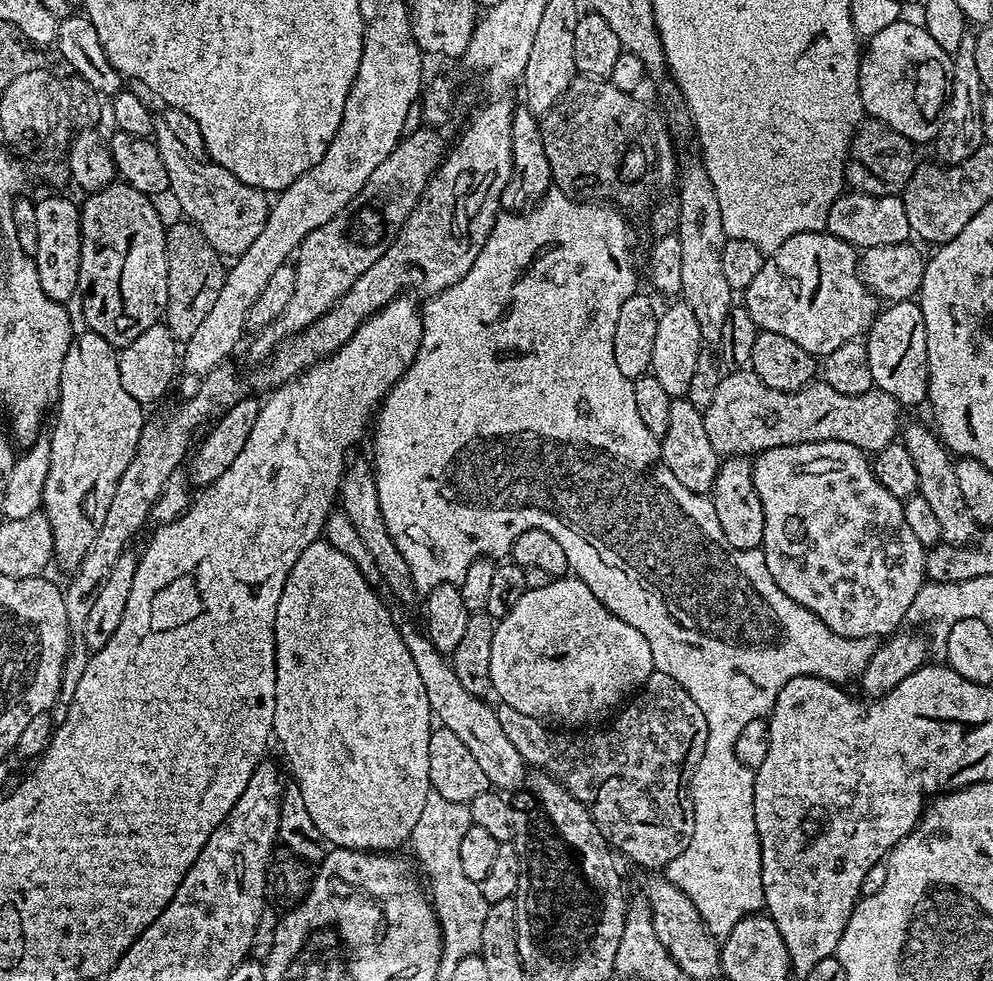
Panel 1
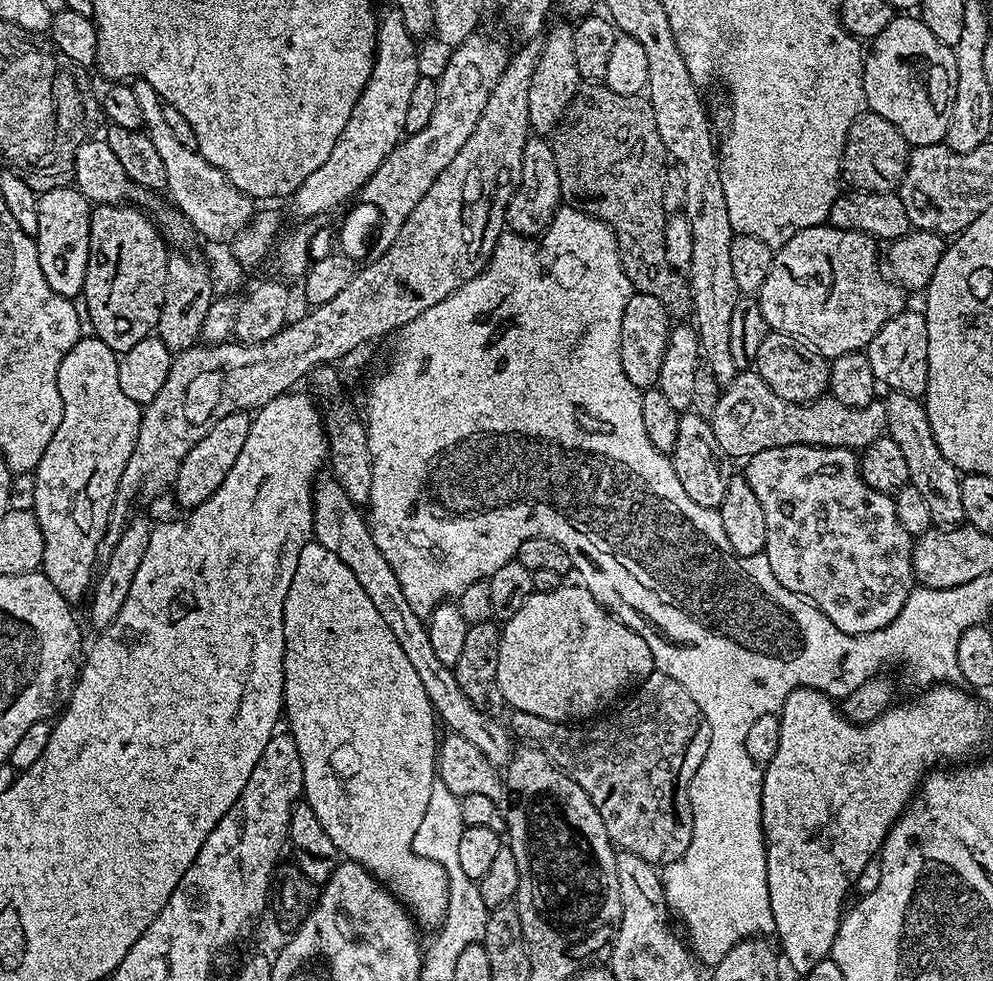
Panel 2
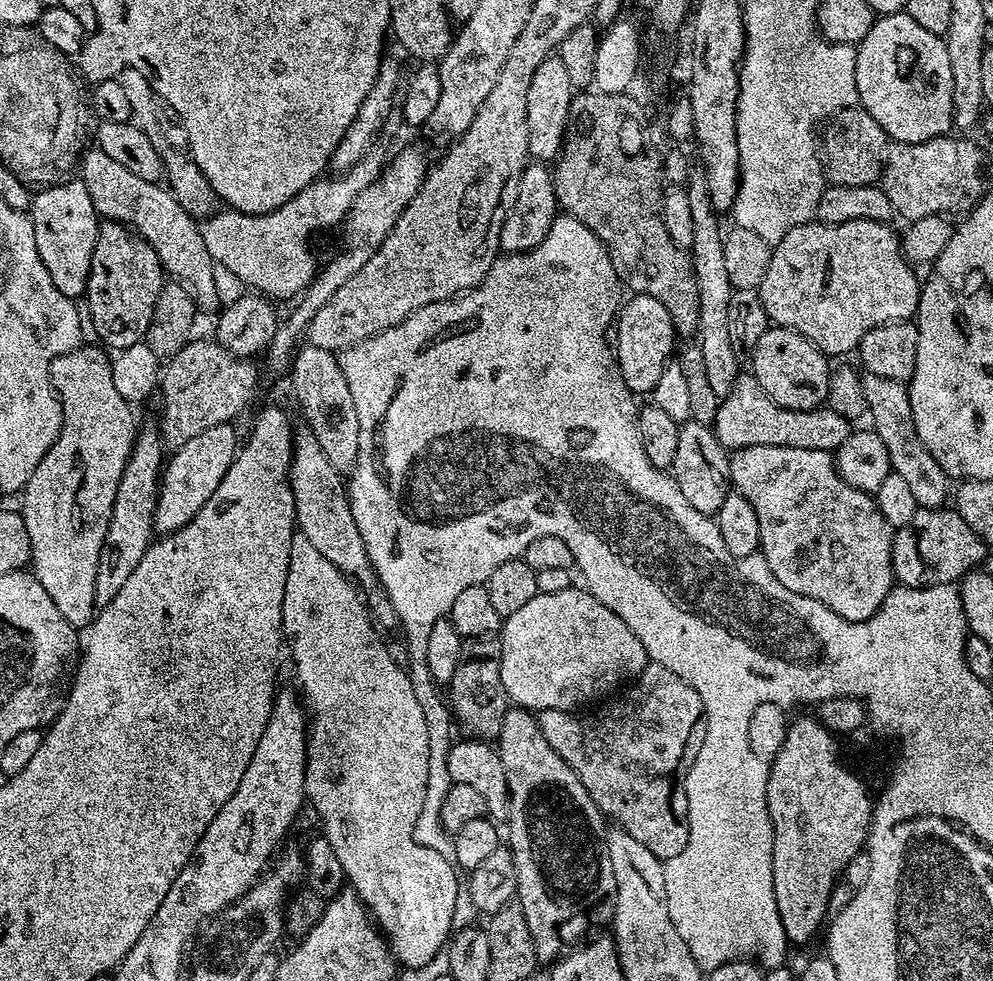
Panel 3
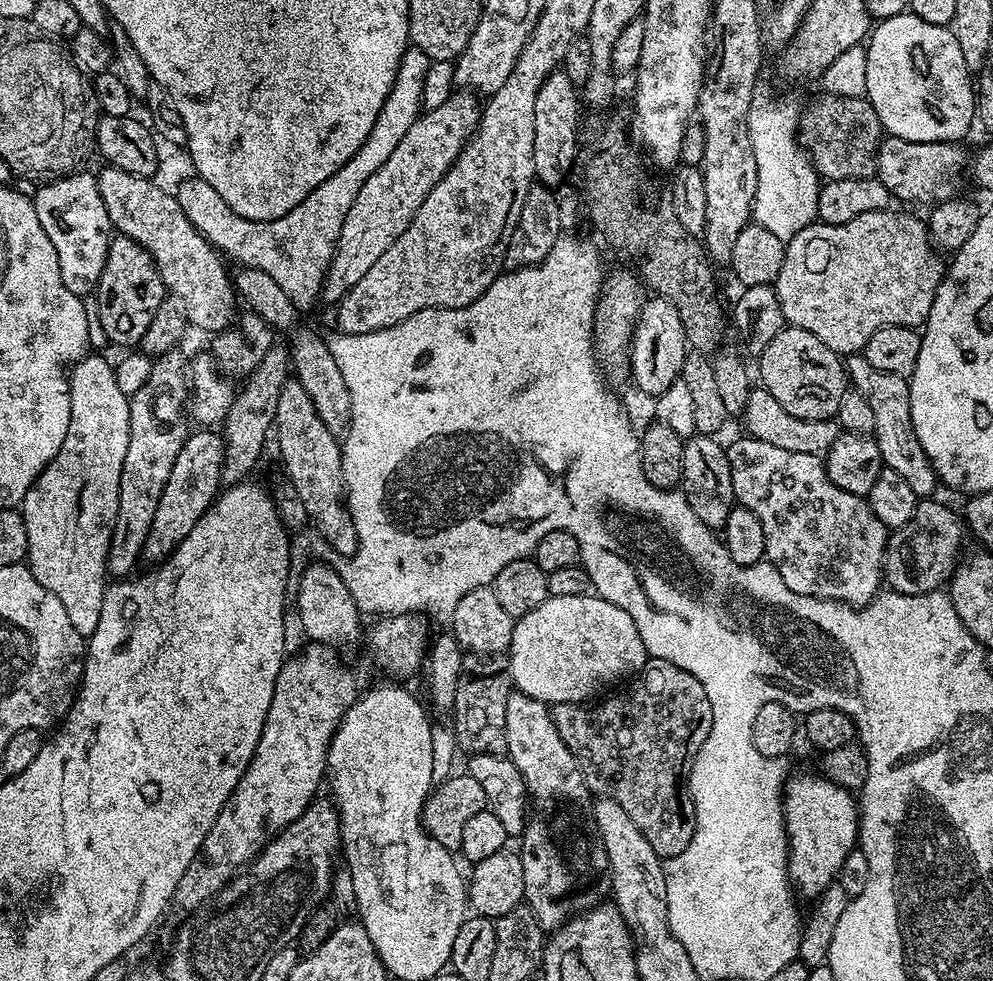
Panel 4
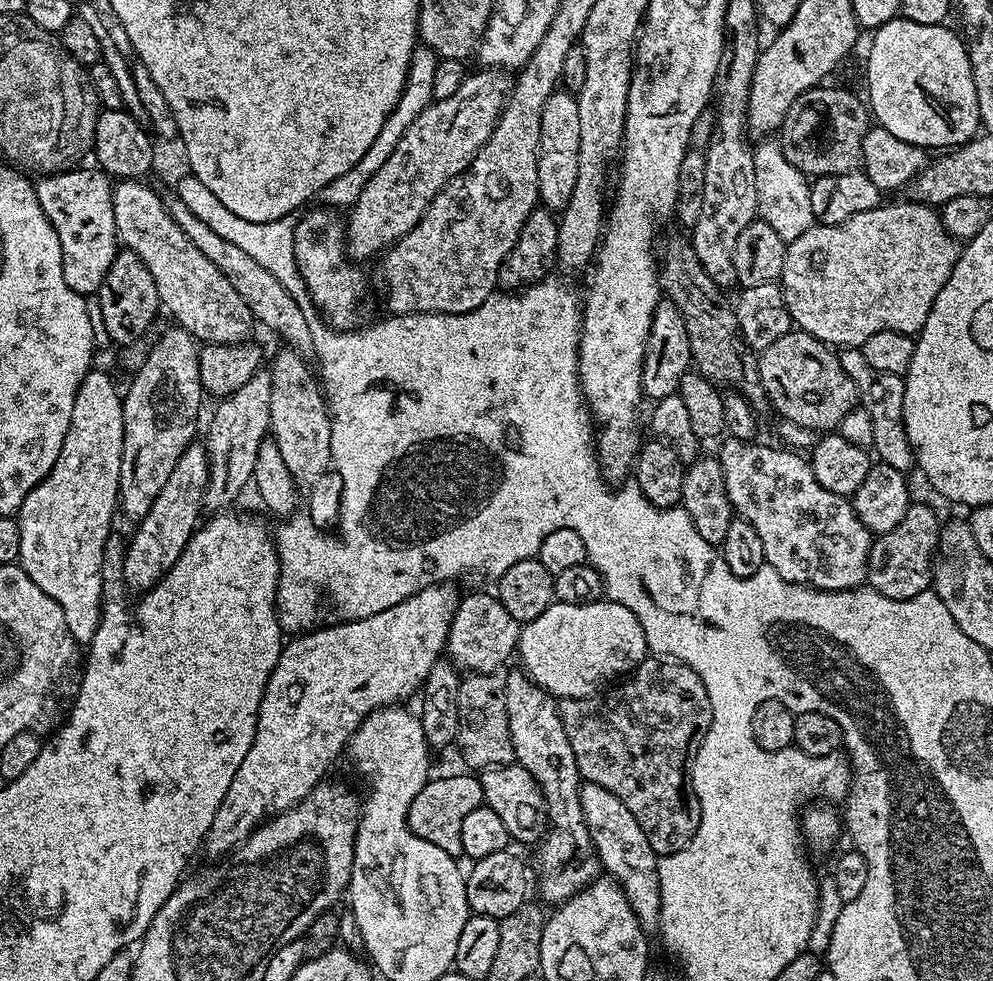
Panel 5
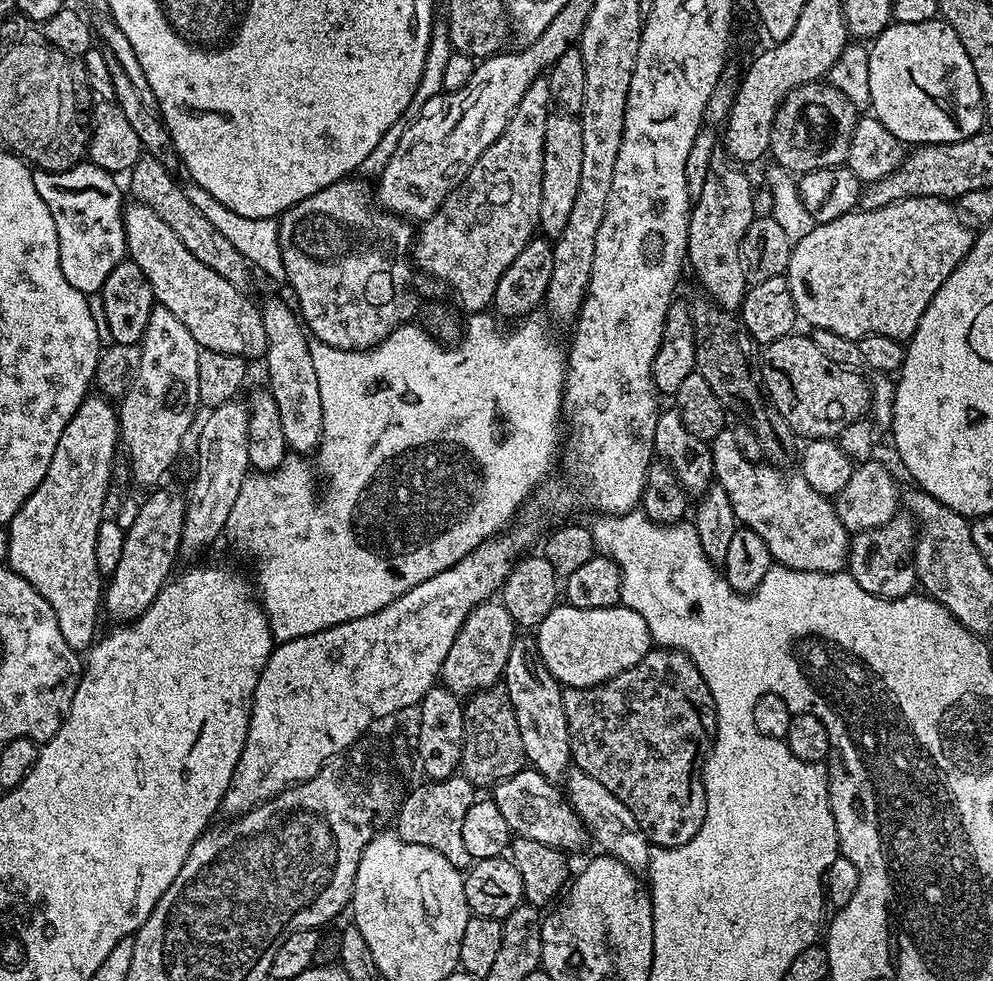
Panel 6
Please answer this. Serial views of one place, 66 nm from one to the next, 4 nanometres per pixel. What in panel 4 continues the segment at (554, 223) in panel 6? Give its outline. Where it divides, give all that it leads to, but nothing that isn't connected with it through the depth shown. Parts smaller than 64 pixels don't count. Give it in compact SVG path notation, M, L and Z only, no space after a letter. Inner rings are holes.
M562 70L552 72L550 78L546 78L546 82L542 84L542 90L538 90L538 99L534 102L534 170L536 171L535 179L545 186L557 186L556 184L562 183L571 174L572 167L575 164L577 167L578 148L576 152L576 135L580 132L580 108L582 109L582 100L578 95L578 86L574 82L570 82L570 78Z

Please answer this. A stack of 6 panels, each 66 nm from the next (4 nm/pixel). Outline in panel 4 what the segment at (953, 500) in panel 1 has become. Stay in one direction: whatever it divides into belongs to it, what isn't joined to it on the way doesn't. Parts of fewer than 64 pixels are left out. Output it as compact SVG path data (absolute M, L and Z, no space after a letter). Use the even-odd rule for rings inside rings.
M852 354L847 357L846 376L851 387L853 384L860 391L866 412L874 416L871 435L882 454L885 469L898 474L898 478L902 478L902 482L906 482L906 486L914 490L917 498L931 497L935 493L932 491L938 488L938 481L930 458L926 458L926 450L922 450L922 442L918 442L914 434L914 422L910 418L908 380L903 376L882 374L882 370L874 370L874 366L866 362L863 354Z

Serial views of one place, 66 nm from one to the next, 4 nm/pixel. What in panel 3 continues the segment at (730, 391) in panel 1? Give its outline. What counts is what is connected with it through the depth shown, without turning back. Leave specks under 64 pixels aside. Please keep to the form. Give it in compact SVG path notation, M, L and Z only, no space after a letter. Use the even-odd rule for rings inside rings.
M751 374L741 375L729 396L720 400L720 409L716 411L714 421L716 437L719 438L722 447L729 450L746 446L778 446L779 448L801 448L802 450L822 450L835 453L836 449L849 443L848 426L850 426L850 420L845 416L840 416L828 406L813 408L810 412L798 412L778 406L778 402L774 402L770 394L762 390L762 386Z

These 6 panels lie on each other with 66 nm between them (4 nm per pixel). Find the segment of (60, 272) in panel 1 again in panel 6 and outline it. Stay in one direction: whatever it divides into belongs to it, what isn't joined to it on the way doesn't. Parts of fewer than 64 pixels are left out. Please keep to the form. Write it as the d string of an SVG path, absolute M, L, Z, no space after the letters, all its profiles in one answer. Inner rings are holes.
M81 162L71 166L61 167L54 172L43 170L33 171L34 186L46 202L50 210L50 218L54 218L54 226L58 230L58 254L62 274L66 274L66 282L74 286L74 290L85 294L99 293L106 278L110 278L110 270L118 266L125 259L124 247L124 210L125 201L120 201L120 188L116 185L117 177L113 173L102 170L91 162Z

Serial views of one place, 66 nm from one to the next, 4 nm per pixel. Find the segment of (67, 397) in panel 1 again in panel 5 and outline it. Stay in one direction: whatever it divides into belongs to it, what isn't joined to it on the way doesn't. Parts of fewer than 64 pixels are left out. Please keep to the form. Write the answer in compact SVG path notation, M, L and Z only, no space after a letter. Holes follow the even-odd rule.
M99 370L88 372L86 378L82 378L82 386L78 386L78 394L74 398L74 414L70 414L70 430L66 430L66 442L62 442L62 450L58 454L58 462L54 462L54 466L50 470L48 477L34 490L30 490L26 502L22 502L18 513L18 523L20 525L20 559L18 563L24 569L24 573L30 578L30 582L34 582L34 586L38 586L38 590L50 594L50 598L54 598L54 602L58 602L58 606L62 606L62 614L66 617L66 626L70 626L70 634L76 640L77 644L81 646L91 644L94 634L100 625L102 601L106 596L106 585L103 578L100 577L100 567L104 561L104 544L108 541L109 535L113 531L112 515L117 515L118 512L123 441L124 402L121 389L116 389L115 382L106 373L99 372Z

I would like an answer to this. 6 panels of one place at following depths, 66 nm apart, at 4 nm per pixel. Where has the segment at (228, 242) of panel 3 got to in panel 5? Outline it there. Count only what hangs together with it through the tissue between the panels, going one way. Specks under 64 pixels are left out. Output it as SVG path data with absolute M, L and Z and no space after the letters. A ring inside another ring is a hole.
M416 47L410 60L408 81L402 90L400 101L396 103L394 110L386 118L386 122L382 122L382 130L378 130L378 138L374 138L374 146L370 146L370 150L366 150L366 154L362 154L360 161L354 166L350 166L350 170L346 170L346 174L342 174L342 178L334 178L334 182L330 182L324 189L322 200L328 203L325 205L345 204L345 206L351 206L355 204L358 194L362 194L366 182L370 182L370 178L374 178L374 174L378 174L378 170L382 170L386 158L390 158L390 154L394 154L394 146L398 146L398 142L402 142L402 134L406 134L406 130L410 130L414 118L418 118L418 114L422 114L422 110L426 110L428 105L433 103L434 72L440 61L440 57L436 55L433 48ZM193 175L182 178L175 186L174 194L179 200L186 202L189 210L197 218L202 218L202 222L206 222L210 230L226 238L226 242L234 242L234 246L239 246L244 253L250 254L250 258L256 259L269 274L274 274L274 278L278 278L278 282L282 282L282 286L290 290L290 298L294 298L294 302L298 302L301 306L309 303L308 289L304 286L304 279L300 276L294 258L294 224L291 219L246 222L246 218L238 218L238 214L226 210L226 206L222 206L222 202L218 202L218 198L210 194L210 189L203 182L198 182L198 178Z

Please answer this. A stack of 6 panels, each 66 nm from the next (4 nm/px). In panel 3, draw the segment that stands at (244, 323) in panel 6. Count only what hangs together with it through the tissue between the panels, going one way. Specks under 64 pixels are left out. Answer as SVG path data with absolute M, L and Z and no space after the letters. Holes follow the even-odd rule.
M99 146L89 147L83 153L78 165L78 176L83 180L86 190L90 190L90 200L94 202L97 217L127 224L144 240L150 242L165 273L169 277L183 278L186 281L197 309L204 310L215 306L216 280L212 277L212 255L210 250L206 250L206 242L200 233L197 217L192 216L179 204L178 198L171 190L163 183L146 182L146 178L137 178L132 171L126 170L126 166L121 166L114 158L110 158L110 154L106 154Z

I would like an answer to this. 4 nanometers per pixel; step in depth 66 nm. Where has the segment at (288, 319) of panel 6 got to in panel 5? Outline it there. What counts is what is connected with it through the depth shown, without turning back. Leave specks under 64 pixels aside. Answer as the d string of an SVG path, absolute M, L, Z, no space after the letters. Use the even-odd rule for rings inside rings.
M282 348L270 365L270 436L282 453L303 503L308 503L306 514L319 528L328 530L331 524L333 527L340 519L342 478L335 470L330 470L333 467L330 446L332 417L328 411L326 393L313 365L308 365L304 361L307 359L295 348Z

